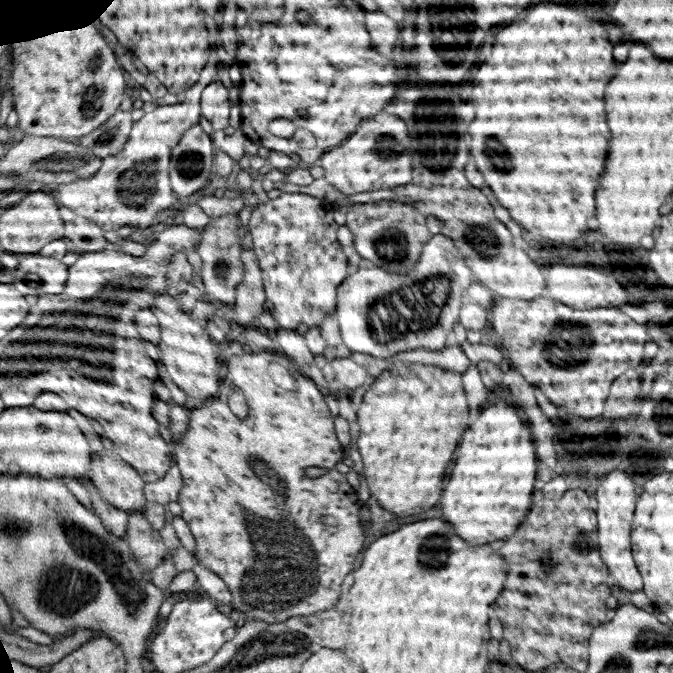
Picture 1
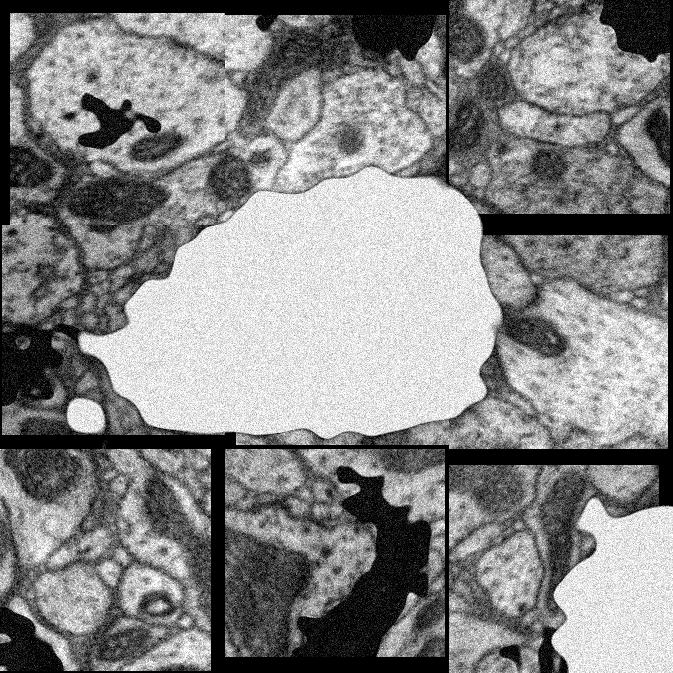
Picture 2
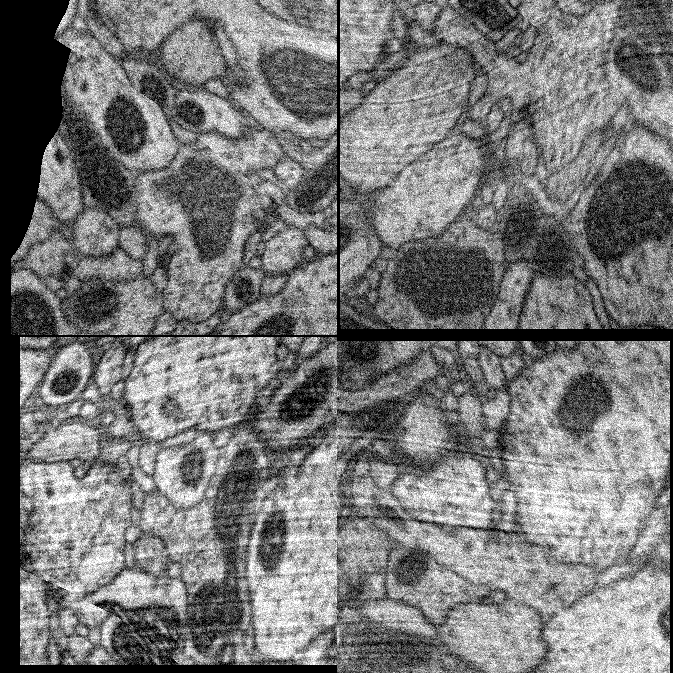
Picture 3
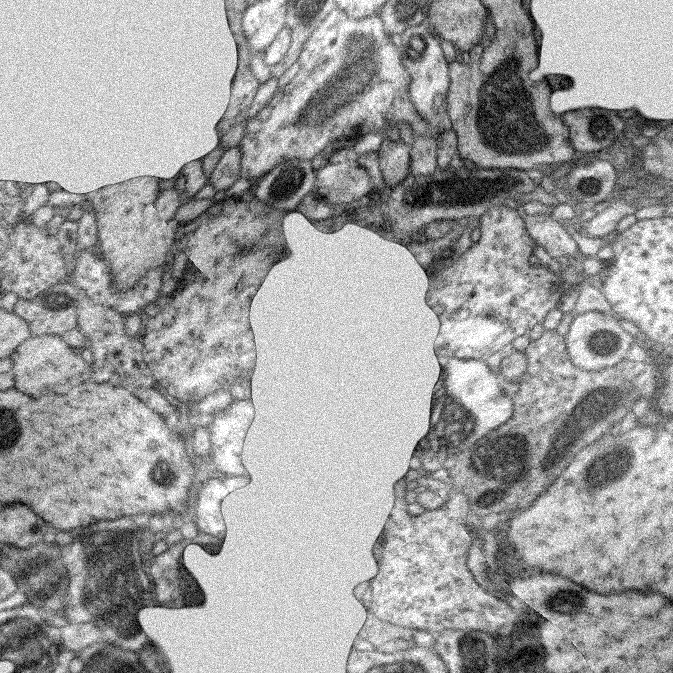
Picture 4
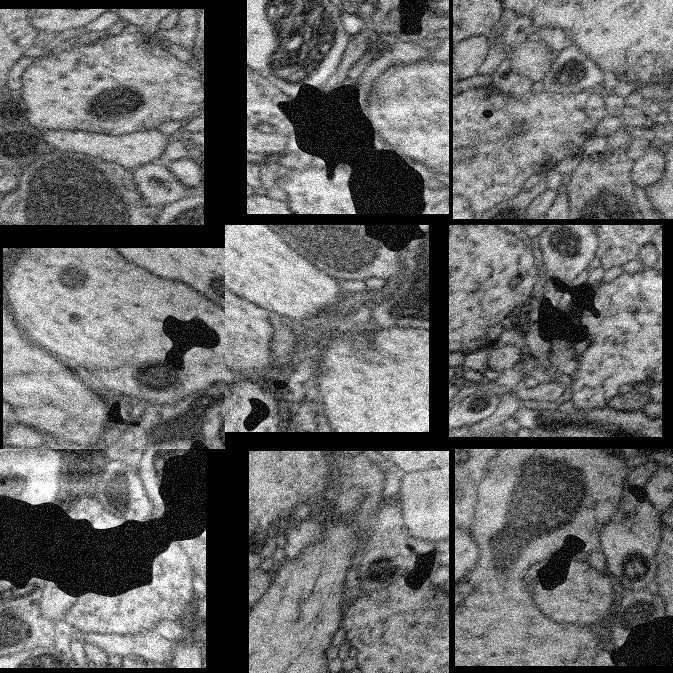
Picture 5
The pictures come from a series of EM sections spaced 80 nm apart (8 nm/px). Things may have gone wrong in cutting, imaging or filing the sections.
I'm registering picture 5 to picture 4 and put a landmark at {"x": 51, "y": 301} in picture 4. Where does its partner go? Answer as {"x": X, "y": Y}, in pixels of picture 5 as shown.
{"x": 394, "y": 571}

